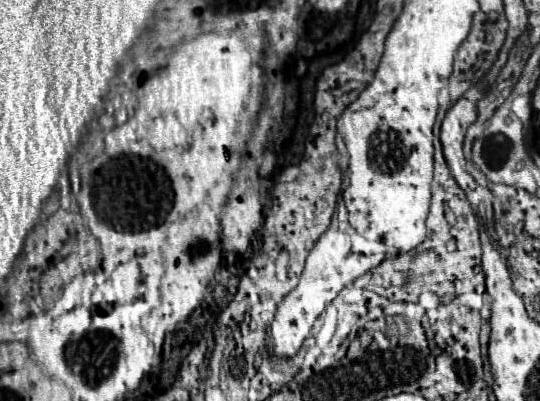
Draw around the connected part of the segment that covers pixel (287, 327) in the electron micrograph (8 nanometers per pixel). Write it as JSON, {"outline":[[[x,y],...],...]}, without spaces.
{"outline":[[[334,214],[329,229],[317,239],[313,249],[309,251],[305,269],[301,273],[299,285],[285,295],[285,299],[279,303],[275,319],[271,327],[267,329],[267,347],[269,353],[275,357],[293,357],[301,349],[303,341],[307,339],[315,319],[325,311],[325,307],[337,297],[337,293],[353,283],[357,277],[369,271],[371,261],[367,255],[353,253],[351,251],[351,239],[345,233],[339,233],[336,229]]]}

